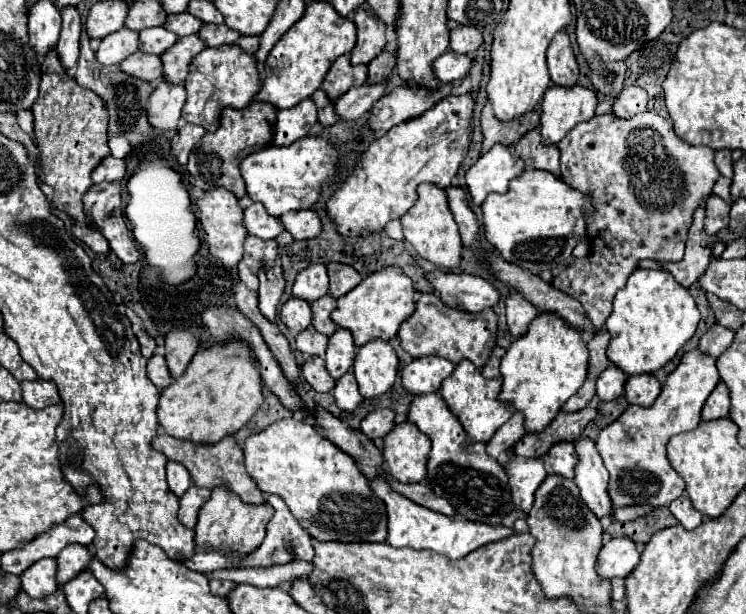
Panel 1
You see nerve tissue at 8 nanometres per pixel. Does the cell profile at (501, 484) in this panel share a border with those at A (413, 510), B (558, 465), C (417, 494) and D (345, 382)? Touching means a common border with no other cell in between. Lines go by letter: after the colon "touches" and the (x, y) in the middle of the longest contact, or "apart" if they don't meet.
A: touches (477, 521)
B: apart
C: touches (441, 497)
D: apart

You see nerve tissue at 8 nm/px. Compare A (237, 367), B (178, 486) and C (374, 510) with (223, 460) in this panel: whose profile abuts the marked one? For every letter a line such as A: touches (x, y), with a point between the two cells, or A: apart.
A: touches (194, 440)
B: touches (184, 467)
C: touches (248, 472)

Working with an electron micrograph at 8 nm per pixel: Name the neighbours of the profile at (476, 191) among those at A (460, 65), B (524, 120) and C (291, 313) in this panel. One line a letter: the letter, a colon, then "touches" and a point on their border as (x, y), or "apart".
A: apart
B: touches (495, 143)
C: apart

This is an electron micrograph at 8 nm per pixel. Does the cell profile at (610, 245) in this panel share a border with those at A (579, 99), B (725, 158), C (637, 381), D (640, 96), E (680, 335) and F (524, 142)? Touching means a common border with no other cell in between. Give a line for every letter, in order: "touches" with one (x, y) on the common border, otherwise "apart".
A: touches (573, 126)
B: touches (715, 163)
C: apart
D: touches (629, 117)
E: touches (615, 295)
F: touches (559, 159)

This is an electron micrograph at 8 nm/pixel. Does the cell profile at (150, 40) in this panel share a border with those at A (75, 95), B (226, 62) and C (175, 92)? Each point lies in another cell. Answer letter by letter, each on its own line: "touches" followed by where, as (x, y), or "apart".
A: apart
B: apart
C: apart

